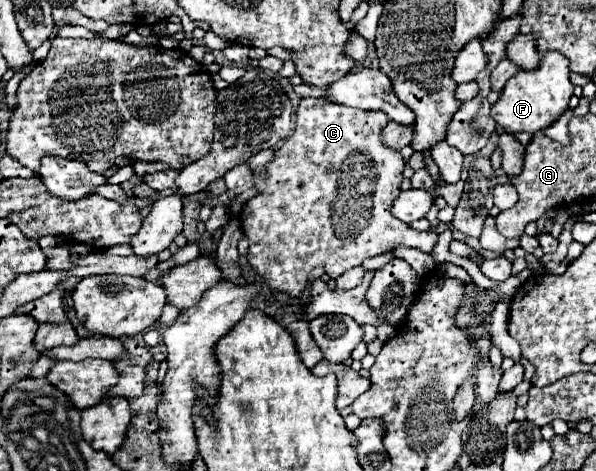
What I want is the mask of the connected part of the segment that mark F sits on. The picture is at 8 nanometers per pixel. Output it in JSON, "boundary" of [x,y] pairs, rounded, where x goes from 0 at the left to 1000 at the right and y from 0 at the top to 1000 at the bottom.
{"boundary":[[[916,110],[909,115],[909,132],[903,149],[879,149],[866,153],[839,195],[839,208],[826,225],[826,246],[832,263],[846,272],[852,285],[872,285],[872,280],[909,280],[919,268],[926,268],[950,234],[953,234],[953,212],[960,204],[960,174],[956,174],[956,149],[953,149],[953,127],[940,110]]]}

